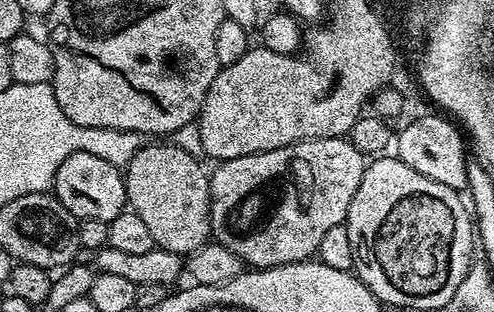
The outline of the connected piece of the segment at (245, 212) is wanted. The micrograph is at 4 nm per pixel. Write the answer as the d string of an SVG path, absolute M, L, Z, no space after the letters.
M346 136L298 141L295 145L216 164L215 173L213 169L209 177L214 240L229 247L233 255L255 269L272 269L314 258L319 252L321 238L329 232L329 227L346 222L349 203L353 203L357 187L361 187L368 164L368 158Z

